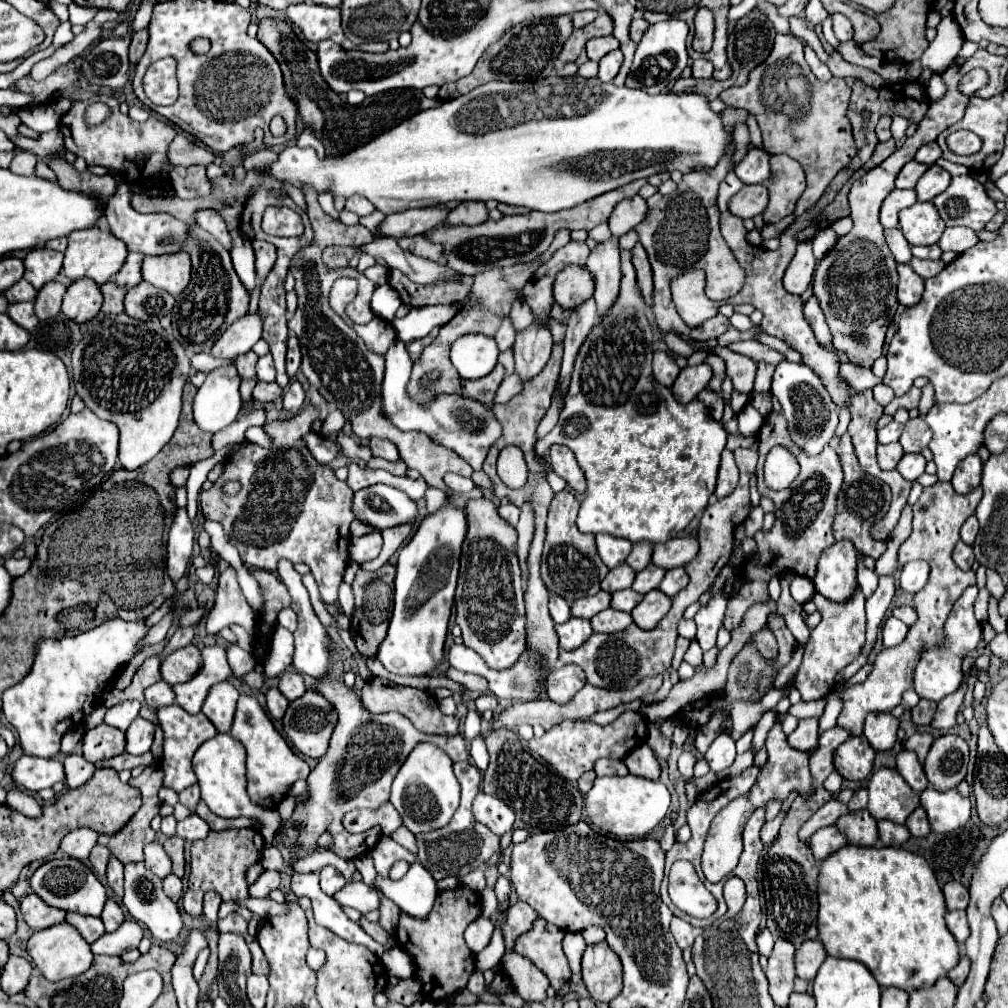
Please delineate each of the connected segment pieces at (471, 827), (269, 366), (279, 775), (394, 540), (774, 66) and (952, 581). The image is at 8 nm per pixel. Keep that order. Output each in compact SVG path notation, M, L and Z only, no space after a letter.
M470 760L456 762L454 764L454 774L456 774L456 778L462 786L462 800L460 800L460 806L454 812L452 820L442 830L430 830L430 832L416 834L418 860L432 874L434 880L442 880L446 876L456 876L456 878L466 876L468 872L484 866L500 850L500 838L494 836L484 824L474 822L474 816L472 816L474 788L480 788L482 774L478 772L478 768Z
M266 354L266 356L262 356L258 360L256 374L258 374L258 380L274 382L274 362L272 362L272 354Z
M240 696L234 724L230 734L242 742L246 748L246 776L248 776L248 794L254 804L266 806L266 808L276 808L284 796L288 794L290 786L296 780L304 780L310 774L310 766L292 752L292 748L286 744L286 740L278 734L270 718L266 716L264 708L258 704L256 698L252 696Z
M402 524L402 526L392 526L392 528L386 528L386 530L380 530L380 534L384 538L382 552L380 552L378 558L374 558L370 562L364 562L362 570L378 570L378 568L382 568L388 562L388 558L404 544L410 530L412 530L412 524Z
M776 34L770 56L766 58L766 62L762 62L756 70L752 70L748 74L748 82L744 86L726 88L718 98L728 106L742 106L750 114L754 114L754 118L762 130L762 146L768 154L788 154L802 164L802 168L806 172L806 190L796 204L794 216L800 216L806 210L810 210L818 202L818 198L824 194L824 190L832 182L832 178L842 168L846 168L850 164L850 160L854 158L854 154L858 152L858 148L854 146L854 140L852 140L850 122L846 118L850 88L846 86L844 80L838 80L838 78L832 78L828 82L818 82L818 78L814 78L812 70L808 68L806 60L804 60L802 40L798 40L792 34Z
M936 482L930 488L924 488L918 502L912 506L914 520L912 520L912 534L898 550L898 562L912 562L924 560L930 566L928 584L914 596L914 610L918 614L918 622L910 626L908 636L896 648L884 648L876 660L874 668L868 674L866 682L854 686L836 686L842 692L844 708L838 716L838 726L850 730L854 736L862 734L864 718L868 712L890 712L894 706L902 702L902 692L912 690L914 682L914 668L918 664L920 652L926 648L936 646L942 642L942 626L952 610L955 602L968 586L976 584L976 575L973 570L964 571L952 562L952 552L956 542L960 540L960 526L966 522L970 514L974 514L978 502L982 498L982 488L972 490L970 494L956 494L950 482Z

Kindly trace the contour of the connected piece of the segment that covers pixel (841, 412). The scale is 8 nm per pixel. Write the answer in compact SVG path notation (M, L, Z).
M842 402L842 406L838 406L838 416L840 416L840 424L836 428L836 438L840 438L850 424L850 402Z

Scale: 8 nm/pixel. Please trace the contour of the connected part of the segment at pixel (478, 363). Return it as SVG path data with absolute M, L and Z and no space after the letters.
M466 334L452 344L450 360L462 378L486 376L498 360L498 344L486 334Z

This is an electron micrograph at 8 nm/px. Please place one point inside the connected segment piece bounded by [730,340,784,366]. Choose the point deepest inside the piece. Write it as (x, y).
(758, 352)

